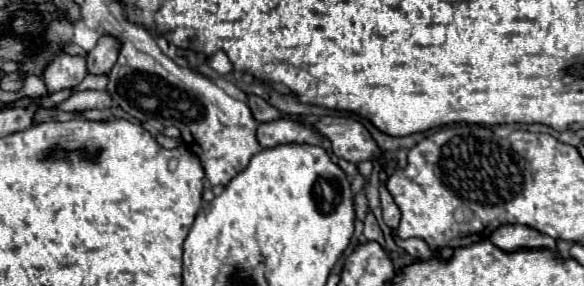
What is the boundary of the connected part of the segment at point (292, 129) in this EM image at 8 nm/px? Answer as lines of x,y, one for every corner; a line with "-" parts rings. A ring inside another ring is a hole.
281,118
275,122
259,124
257,140
263,148
277,146
279,142
307,142
307,144
321,144
323,136
315,134
309,126
293,122
289,118

